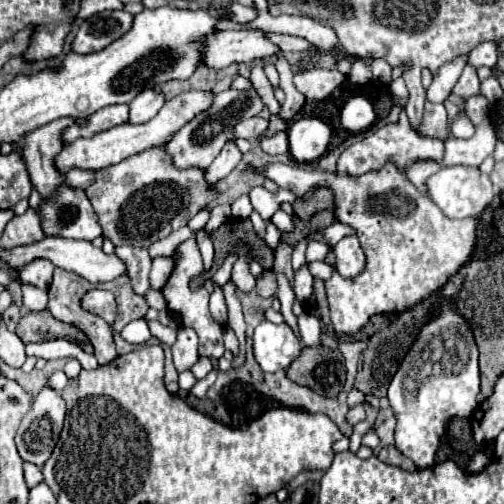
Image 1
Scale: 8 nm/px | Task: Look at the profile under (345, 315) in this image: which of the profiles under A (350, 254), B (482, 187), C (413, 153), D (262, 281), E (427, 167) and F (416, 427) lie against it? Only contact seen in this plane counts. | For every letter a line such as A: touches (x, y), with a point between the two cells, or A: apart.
A: touches (364, 261)
B: touches (449, 216)
C: touches (370, 172)
D: apart
E: touches (415, 186)
F: touches (449, 279)

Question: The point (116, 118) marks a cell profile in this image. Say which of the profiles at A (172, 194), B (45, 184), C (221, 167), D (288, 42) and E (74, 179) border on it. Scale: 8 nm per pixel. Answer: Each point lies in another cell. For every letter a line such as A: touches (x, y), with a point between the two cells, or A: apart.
A: apart
B: touches (68, 126)
C: apart
D: apart
E: apart

